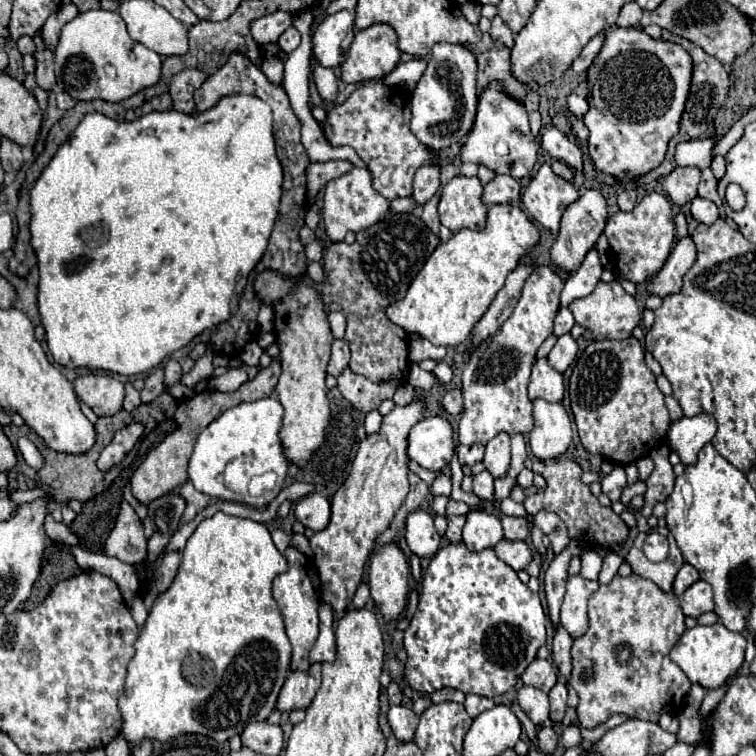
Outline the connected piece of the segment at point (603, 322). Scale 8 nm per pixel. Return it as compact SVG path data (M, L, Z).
M616 279L610 283L600 281L590 295L572 301L568 309L572 311L574 321L584 329L584 337L592 341L628 339L632 337L632 329L640 323L640 309L638 309L636 299L628 295Z

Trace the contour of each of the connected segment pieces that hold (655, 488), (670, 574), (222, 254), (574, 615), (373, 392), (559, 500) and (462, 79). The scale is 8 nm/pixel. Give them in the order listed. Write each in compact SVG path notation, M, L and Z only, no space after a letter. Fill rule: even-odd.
M660 445L656 447L650 457L654 461L654 471L652 475L646 479L646 485L648 485L648 491L646 491L646 503L644 507L640 509L640 513L648 519L652 515L652 507L658 503L658 501L666 501L666 497L672 493L674 489L674 481L676 481L676 475L672 471L672 463L668 459L670 455L670 447L668 445Z
M656 527L656 531L658 531L660 535L664 535L664 537L668 539L668 543L670 543L670 553L668 553L668 557L666 557L664 561L660 561L660 563L648 561L646 555L642 553L642 541L644 541L644 539L642 539L642 533L640 533L640 535L636 537L636 541L634 541L628 557L626 557L626 563L632 567L632 571L634 571L636 575L654 581L654 583L656 583L660 589L664 589L664 591L672 591L674 577L676 577L680 565L684 565L684 559L682 559L682 553L680 553L680 549L678 549L672 533L670 533L666 527Z
M226 95L214 107L204 113L186 115L180 111L152 111L136 121L114 121L102 113L86 115L74 129L70 139L56 151L50 165L44 169L30 193L30 233L32 247L38 257L40 283L38 283L38 307L42 325L46 329L46 343L56 363L64 367L90 367L104 369L120 375L136 375L150 371L160 361L188 345L196 335L206 329L228 321L240 303L248 275L262 259L282 197L282 165L276 157L274 137L270 127L269 107L256 95Z
M582 575L568 577L568 581L566 581L566 595L564 595L564 601L562 601L560 621L562 621L562 627L574 639L584 635L586 629L588 629L586 603L596 589L598 589L598 581L588 581Z
M346 367L338 375L340 393L362 413L370 413L370 411L378 409L378 405L384 399L392 399L394 391L398 389L400 383L402 383L402 379L388 379L388 381L374 383L362 375L356 375L354 371L350 371L350 367Z
M528 459L526 467L534 473L540 473L546 479L548 489L552 489L552 491L540 493L540 499L528 499L528 505L524 501L524 507L530 515L536 515L540 509L554 511L566 523L568 535L572 539L582 539L594 547L602 545L602 547L616 551L616 553L622 549L622 545L626 543L626 537L628 537L628 525L610 507L602 507L598 503L598 499L590 493L590 487L580 481L582 467L576 461L570 461L570 459L556 459L556 461Z
M436 43L434 45L434 49L432 49L432 55L428 57L428 67L426 67L426 71L424 71L424 75L420 77L420 81L418 81L418 85L416 85L416 89L412 91L412 99L410 99L410 105L412 105L412 121L410 121L410 131L416 135L416 139L420 141L420 143L424 143L428 149L434 149L434 151L440 151L440 149L444 149L444 147L450 147L452 143L460 143L460 139L470 131L470 127L472 127L472 121L474 121L474 117L464 117L466 115L466 111L468 111L468 107L472 105L472 111L474 111L474 105L476 105L476 57L464 47L464 45L452 45L452 43Z

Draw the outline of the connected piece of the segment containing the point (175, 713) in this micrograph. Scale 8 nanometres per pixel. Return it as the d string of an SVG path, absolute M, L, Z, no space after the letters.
M222 511L200 521L182 551L182 563L174 583L154 601L134 645L136 655L128 663L120 711L122 737L130 749L144 737L168 741L180 733L200 733L216 741L226 741L232 735L240 735L248 723L268 719L276 709L278 693L288 677L292 653L282 615L270 593L272 579L286 569L286 559L272 543L264 523Z

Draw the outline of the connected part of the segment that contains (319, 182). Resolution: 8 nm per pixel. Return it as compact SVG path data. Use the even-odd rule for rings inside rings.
M326 161L326 163L312 163L306 171L308 177L308 201L312 203L316 193L332 179L342 177L344 173L348 173L354 165L350 161Z

